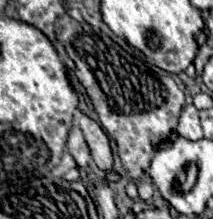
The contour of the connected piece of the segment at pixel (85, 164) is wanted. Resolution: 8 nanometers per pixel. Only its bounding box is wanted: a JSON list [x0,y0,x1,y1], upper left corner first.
[68,127,92,169]

